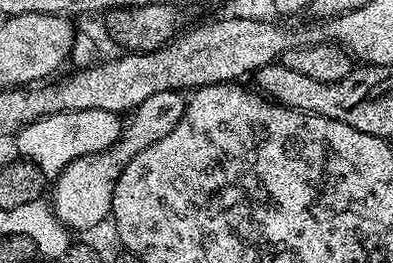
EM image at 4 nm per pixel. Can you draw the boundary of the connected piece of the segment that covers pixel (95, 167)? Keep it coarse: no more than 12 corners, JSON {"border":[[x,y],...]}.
{"border":[[187,97],[144,98],[122,137],[53,177],[48,200],[75,233],[107,223],[124,166],[184,118]]}

